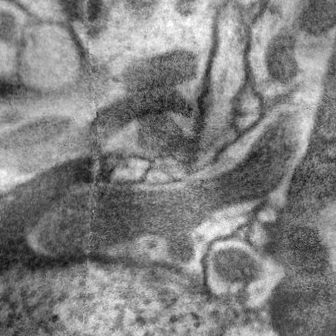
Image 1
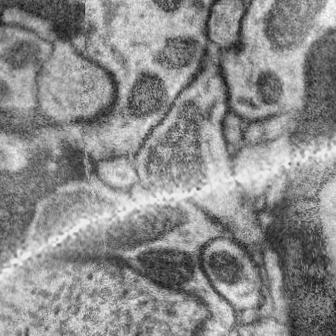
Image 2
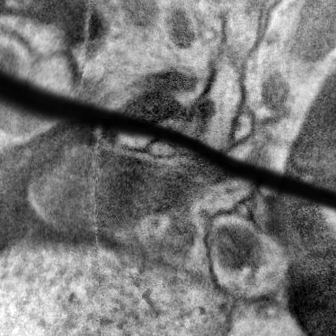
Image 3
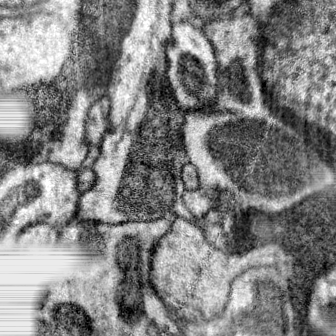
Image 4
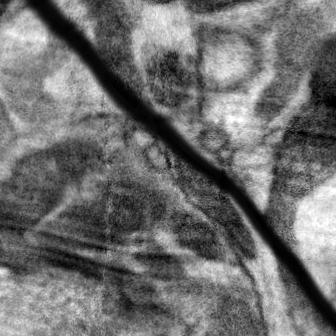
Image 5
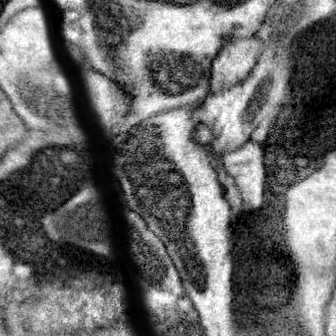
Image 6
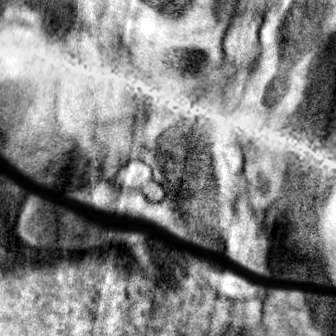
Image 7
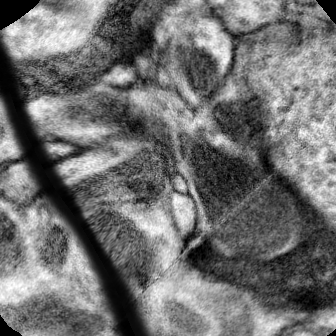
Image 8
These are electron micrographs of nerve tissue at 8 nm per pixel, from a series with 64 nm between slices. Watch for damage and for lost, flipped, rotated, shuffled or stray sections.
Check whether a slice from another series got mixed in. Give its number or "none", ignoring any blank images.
none

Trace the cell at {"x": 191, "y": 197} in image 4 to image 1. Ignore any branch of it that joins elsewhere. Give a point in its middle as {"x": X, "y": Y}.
{"x": 130, "y": 170}

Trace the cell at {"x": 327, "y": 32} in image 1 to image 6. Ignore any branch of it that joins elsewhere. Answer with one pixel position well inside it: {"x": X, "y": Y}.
{"x": 232, "y": 114}

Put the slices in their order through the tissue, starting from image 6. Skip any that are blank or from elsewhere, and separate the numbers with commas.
6, 5, 4, 7, 2, 8, 3, 1

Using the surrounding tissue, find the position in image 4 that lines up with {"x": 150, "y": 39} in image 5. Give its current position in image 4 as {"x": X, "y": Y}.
{"x": 97, "y": 280}

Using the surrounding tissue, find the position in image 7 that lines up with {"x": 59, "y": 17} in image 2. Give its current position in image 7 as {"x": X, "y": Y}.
{"x": 56, "y": 11}

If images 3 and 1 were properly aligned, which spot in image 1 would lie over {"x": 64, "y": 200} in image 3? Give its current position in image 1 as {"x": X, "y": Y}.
{"x": 59, "y": 232}

